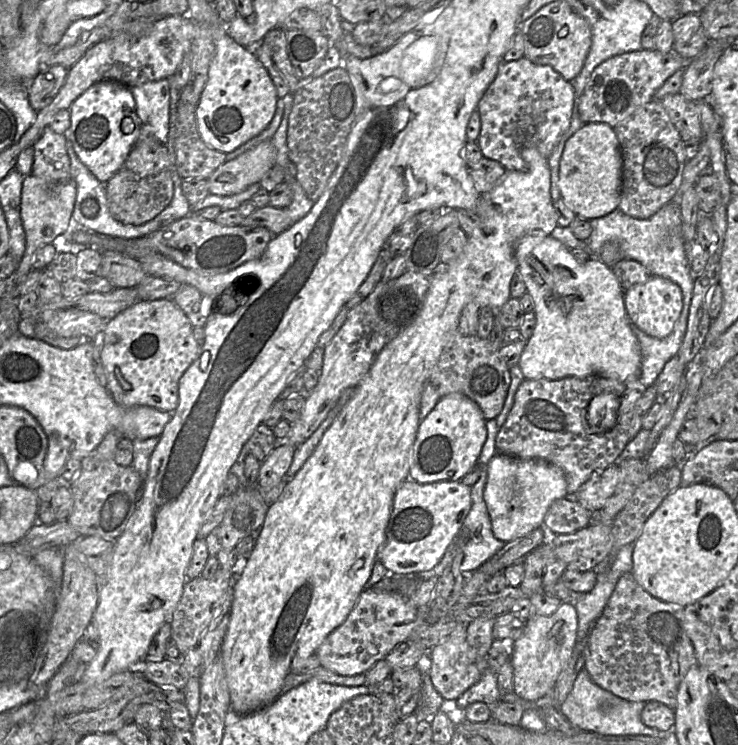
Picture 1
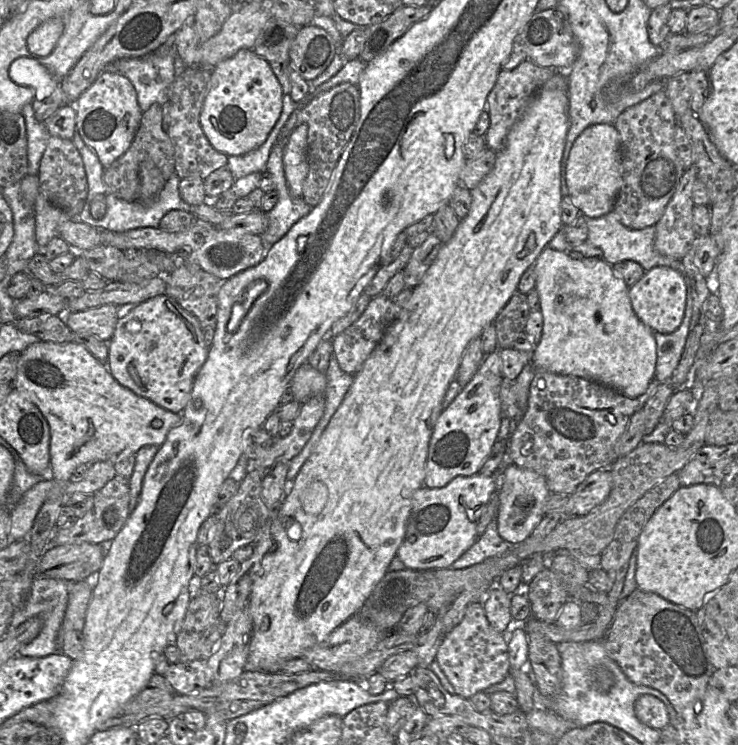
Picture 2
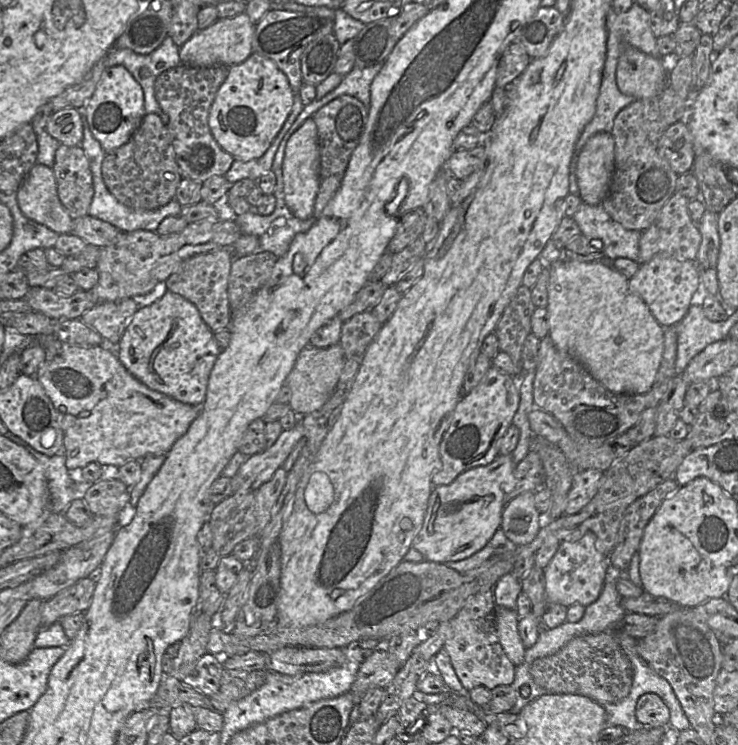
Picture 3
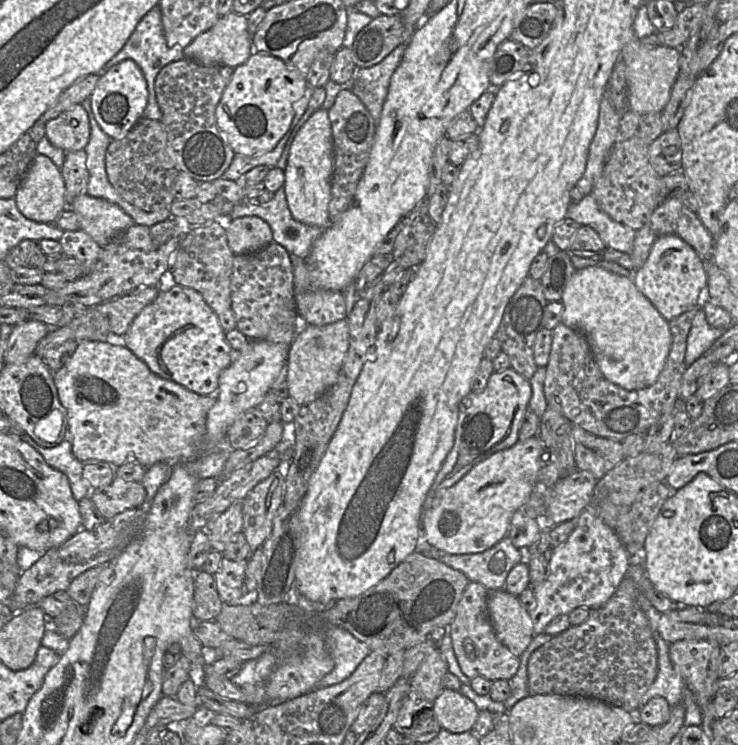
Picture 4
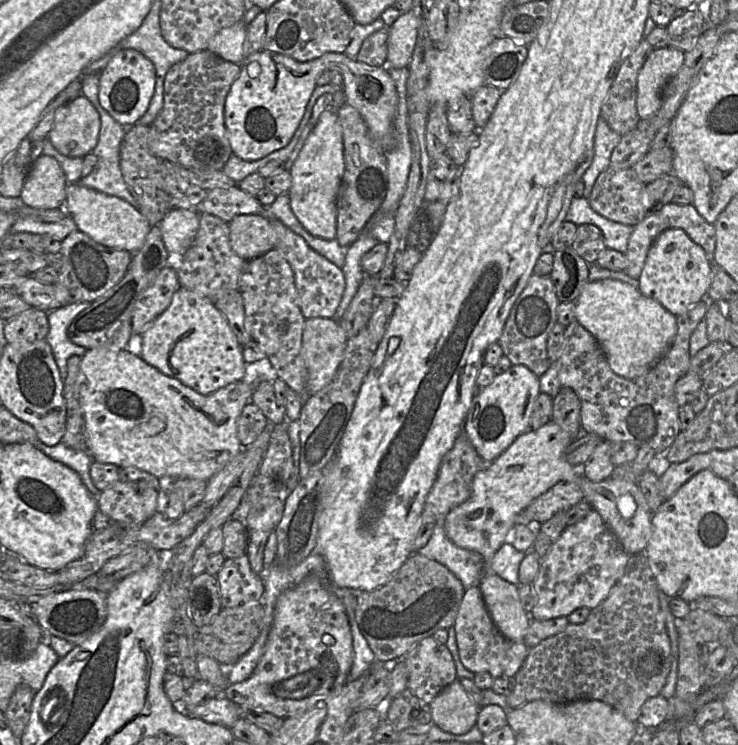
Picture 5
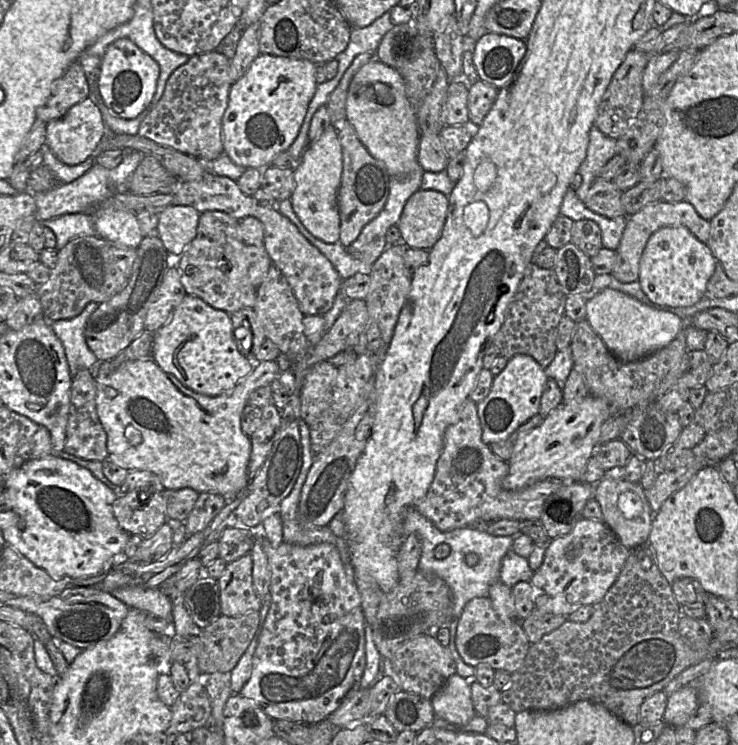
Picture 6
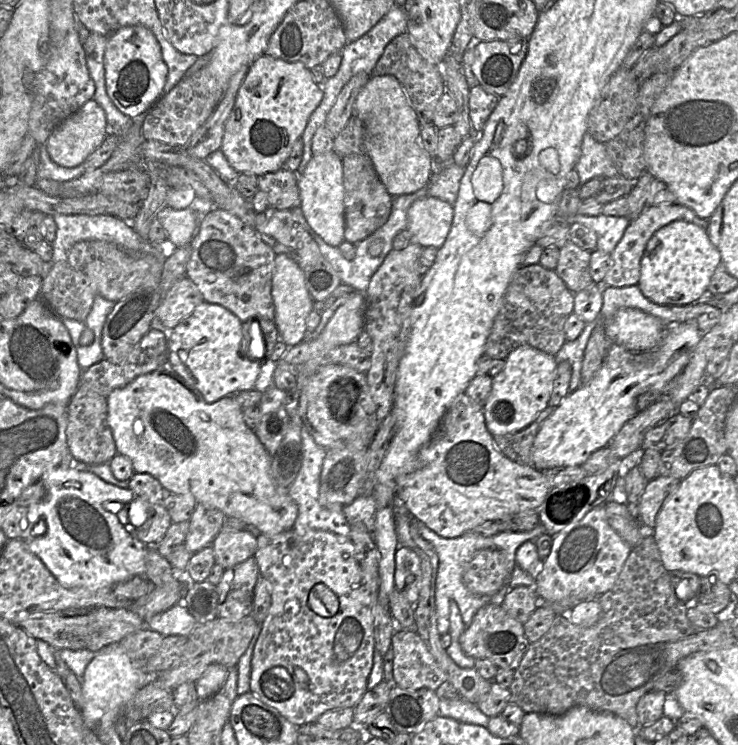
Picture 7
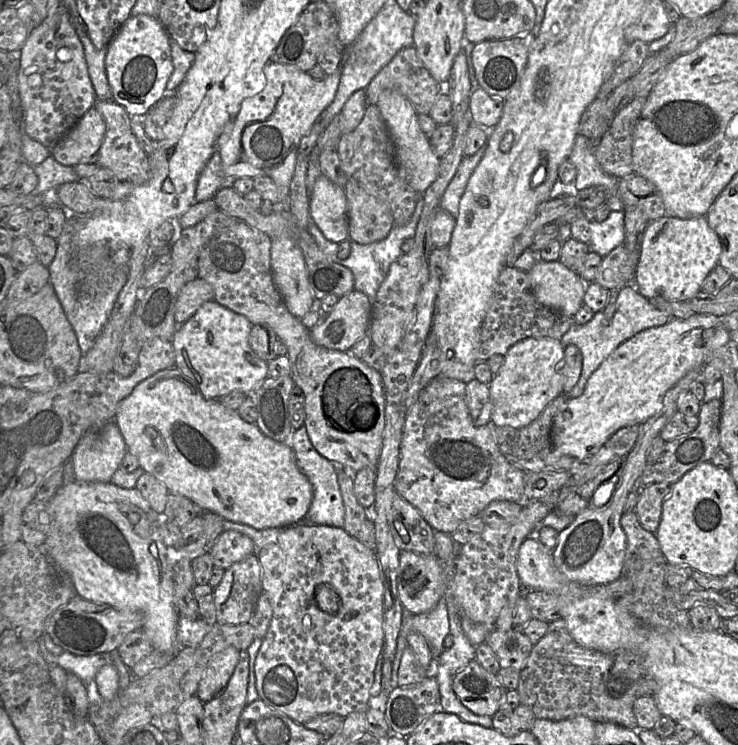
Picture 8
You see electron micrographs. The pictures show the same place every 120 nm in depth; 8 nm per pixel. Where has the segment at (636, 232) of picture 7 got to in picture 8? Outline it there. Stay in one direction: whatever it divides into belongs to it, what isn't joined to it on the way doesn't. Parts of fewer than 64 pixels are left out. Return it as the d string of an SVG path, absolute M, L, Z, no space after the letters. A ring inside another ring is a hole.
M625 245L616 247L603 258L594 282L609 291L634 285L639 259Z

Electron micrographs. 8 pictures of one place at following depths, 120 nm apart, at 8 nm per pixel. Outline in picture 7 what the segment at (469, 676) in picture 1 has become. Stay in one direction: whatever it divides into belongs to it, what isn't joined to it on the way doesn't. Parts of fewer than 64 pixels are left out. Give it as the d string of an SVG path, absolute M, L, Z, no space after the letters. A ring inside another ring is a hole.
M489 603L476 612L471 624L460 636L460 646L466 655L475 660L487 659L498 668L515 671L526 654L530 642L522 623L509 615L503 606Z

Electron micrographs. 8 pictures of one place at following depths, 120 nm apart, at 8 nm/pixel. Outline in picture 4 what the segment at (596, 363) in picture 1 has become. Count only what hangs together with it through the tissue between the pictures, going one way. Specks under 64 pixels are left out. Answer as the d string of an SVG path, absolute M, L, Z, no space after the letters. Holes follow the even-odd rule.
M599 266L577 270L563 292L561 303L564 306L561 323L586 337L594 359L608 381L628 391L644 389L656 382L671 348L669 322L638 290L632 276L619 275Z

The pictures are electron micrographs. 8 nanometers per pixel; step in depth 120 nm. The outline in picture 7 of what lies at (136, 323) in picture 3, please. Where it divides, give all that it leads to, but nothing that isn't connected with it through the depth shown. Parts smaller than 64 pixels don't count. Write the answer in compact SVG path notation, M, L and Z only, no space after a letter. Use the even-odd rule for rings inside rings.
M202 301L173 329L168 330L168 366L192 385L207 403L242 390L255 389L261 363L249 358L241 349L242 321L222 305Z

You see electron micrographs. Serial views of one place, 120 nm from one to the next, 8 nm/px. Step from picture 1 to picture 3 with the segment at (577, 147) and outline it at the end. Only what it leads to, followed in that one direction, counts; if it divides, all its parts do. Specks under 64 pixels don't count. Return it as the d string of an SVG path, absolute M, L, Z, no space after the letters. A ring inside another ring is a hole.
M596 133L581 150L576 178L581 201L599 205L606 197L615 166L615 141L612 133Z

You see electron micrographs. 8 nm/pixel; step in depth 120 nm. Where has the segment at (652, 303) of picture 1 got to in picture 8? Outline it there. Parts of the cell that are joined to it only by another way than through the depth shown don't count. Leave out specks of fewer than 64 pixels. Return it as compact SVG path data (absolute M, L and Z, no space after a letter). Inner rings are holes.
M665 215L649 222L644 232L634 285L648 300L662 297L689 301L702 290L706 277L719 264L721 252L720 238L708 225L706 216L681 219Z

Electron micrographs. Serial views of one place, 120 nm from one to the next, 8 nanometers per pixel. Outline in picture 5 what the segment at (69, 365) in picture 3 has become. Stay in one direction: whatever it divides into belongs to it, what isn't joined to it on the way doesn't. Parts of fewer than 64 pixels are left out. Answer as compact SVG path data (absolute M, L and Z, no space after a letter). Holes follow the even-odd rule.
M91 348L82 356L84 382L80 402L85 419L87 452L93 461L112 463L119 468L134 466L169 485L170 479L194 478L208 481L242 449L237 436L237 419L257 385L243 379L214 393L203 395L169 377L127 349Z

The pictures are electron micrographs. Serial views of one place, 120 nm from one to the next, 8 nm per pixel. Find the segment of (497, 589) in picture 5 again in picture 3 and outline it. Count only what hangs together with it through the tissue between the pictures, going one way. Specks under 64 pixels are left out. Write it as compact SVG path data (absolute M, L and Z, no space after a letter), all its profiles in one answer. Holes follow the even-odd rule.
M495 605L498 637L508 659L518 666L524 662L526 648L518 631L519 617L515 610Z

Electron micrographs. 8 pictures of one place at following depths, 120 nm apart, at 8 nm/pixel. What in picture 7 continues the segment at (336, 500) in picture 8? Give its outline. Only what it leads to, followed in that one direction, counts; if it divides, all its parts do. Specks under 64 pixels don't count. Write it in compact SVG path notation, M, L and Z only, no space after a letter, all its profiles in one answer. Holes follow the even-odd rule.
M304 425L301 427L301 441L302 464L296 479L288 489L288 495L298 506L298 516L293 529L323 530L349 537L351 527L343 512L346 505L338 503L323 505L319 500L320 475L327 449L315 442Z

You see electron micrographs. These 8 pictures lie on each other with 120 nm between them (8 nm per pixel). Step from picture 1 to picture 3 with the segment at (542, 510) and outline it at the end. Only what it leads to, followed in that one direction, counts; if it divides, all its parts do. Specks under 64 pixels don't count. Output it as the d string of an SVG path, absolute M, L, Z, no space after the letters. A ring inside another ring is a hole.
M524 492L504 508L500 529L517 546L532 542L540 529L540 513L535 506L535 492Z

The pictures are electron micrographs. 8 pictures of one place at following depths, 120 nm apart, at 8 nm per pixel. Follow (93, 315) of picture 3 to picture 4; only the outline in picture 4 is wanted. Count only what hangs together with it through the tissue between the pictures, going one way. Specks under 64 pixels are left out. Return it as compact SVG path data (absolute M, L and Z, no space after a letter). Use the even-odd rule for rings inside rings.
M157 286L138 287L124 296L89 307L96 307L108 317L111 333L124 335L138 314L157 298L159 292Z

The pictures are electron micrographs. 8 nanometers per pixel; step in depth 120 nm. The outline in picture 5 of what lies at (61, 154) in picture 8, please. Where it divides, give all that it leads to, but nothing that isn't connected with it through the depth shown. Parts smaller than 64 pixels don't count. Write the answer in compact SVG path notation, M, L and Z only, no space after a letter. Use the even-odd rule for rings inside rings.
M79 95L57 109L47 138L60 154L84 157L97 145L99 132L98 111L84 95Z

